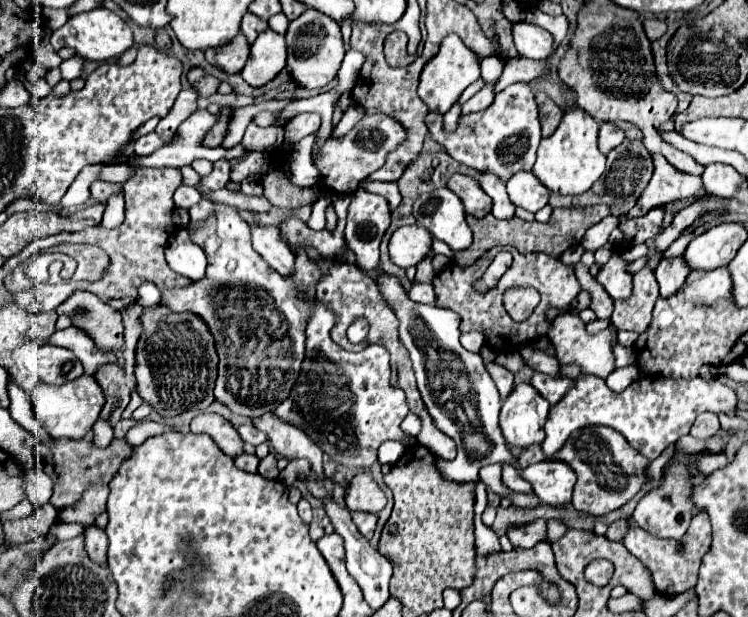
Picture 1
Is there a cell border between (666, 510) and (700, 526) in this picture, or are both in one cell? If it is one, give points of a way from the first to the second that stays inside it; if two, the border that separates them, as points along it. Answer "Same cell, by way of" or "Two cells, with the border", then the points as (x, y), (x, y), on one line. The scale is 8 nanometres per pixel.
Two cells, with the border (633, 525), (639, 526), (655, 537), (680, 540), (687, 532), (695, 513)

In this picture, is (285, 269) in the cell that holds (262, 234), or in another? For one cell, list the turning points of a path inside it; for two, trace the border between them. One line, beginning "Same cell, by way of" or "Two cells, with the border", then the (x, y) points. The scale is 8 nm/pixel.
Same cell, by way of (282, 268)

